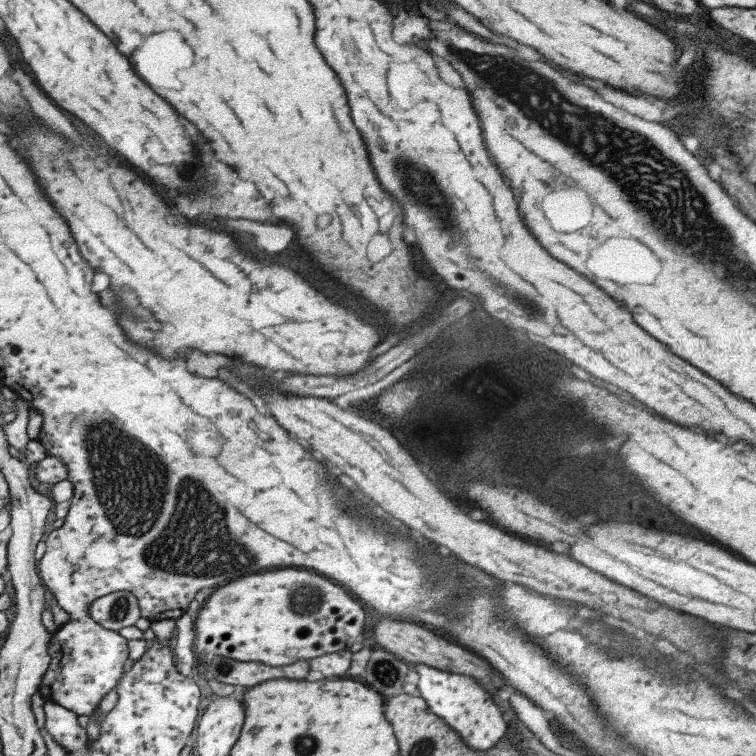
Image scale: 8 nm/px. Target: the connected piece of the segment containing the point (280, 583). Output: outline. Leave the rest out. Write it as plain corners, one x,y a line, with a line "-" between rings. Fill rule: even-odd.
291,568
243,576
217,587
197,616
193,650
198,659
223,656
237,662
255,660
270,667
347,649
360,640
365,624
363,608
340,585

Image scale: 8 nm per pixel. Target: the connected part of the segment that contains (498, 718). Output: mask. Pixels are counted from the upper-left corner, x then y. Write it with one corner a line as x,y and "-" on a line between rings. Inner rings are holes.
414,663
412,670
417,672
416,694
421,697
429,711
443,719
453,729
464,744
475,750
487,750
503,738
506,722
491,694
487,693
472,676
443,672
426,664

